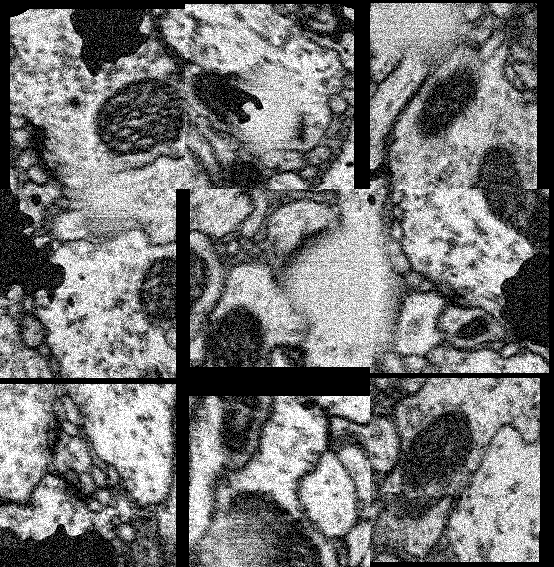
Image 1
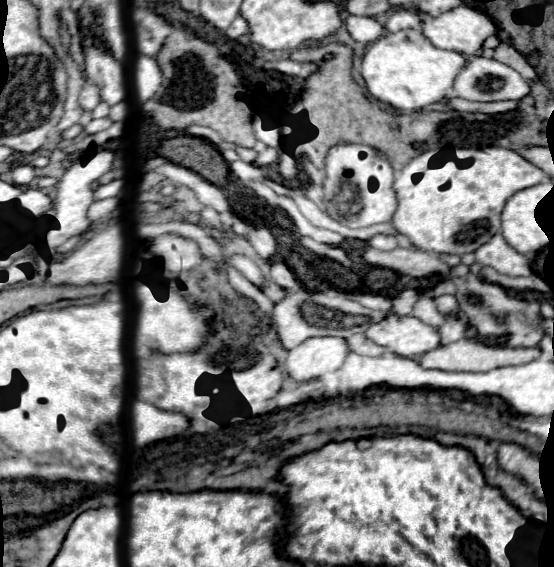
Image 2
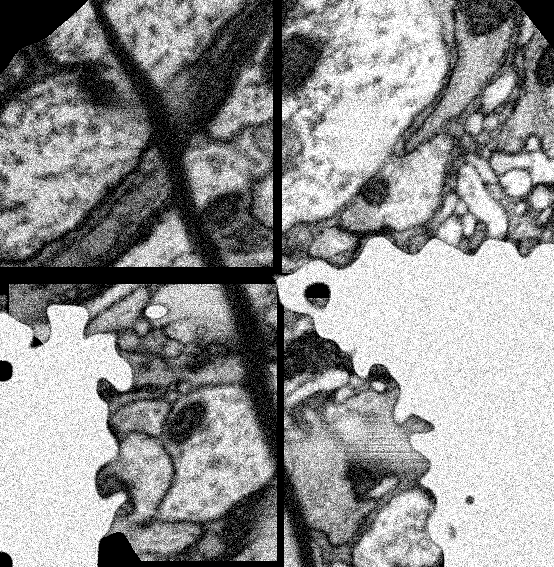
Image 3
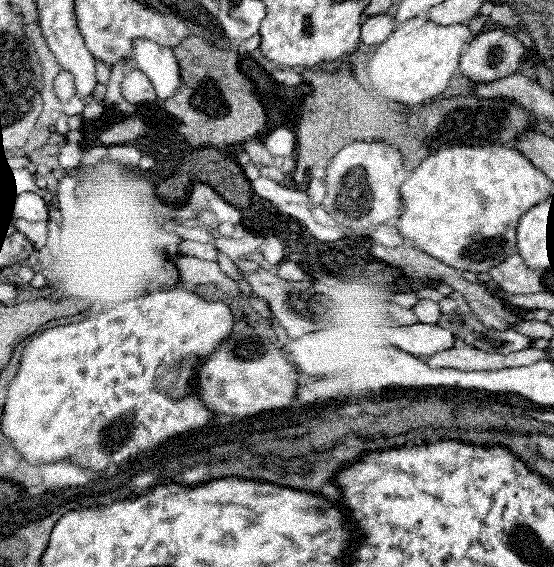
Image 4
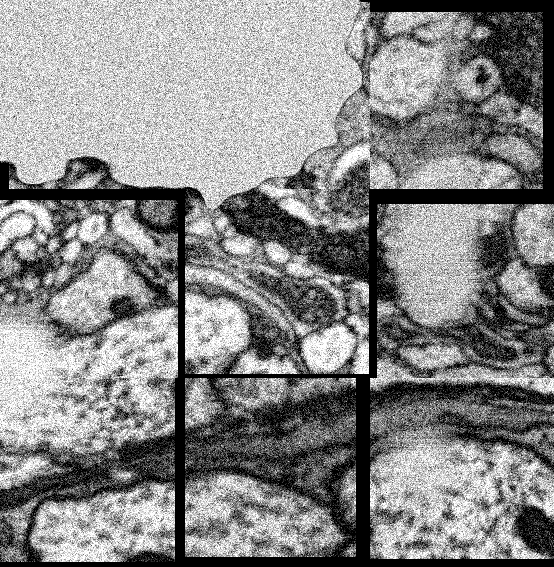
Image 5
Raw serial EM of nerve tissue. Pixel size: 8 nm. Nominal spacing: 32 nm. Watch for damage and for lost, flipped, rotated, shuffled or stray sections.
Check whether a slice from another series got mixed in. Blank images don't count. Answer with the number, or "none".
1

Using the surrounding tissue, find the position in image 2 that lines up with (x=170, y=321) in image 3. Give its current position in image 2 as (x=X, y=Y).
(x=426, y=326)

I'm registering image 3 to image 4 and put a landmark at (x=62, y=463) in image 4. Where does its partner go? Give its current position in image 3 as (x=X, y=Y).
(x=334, y=0)

